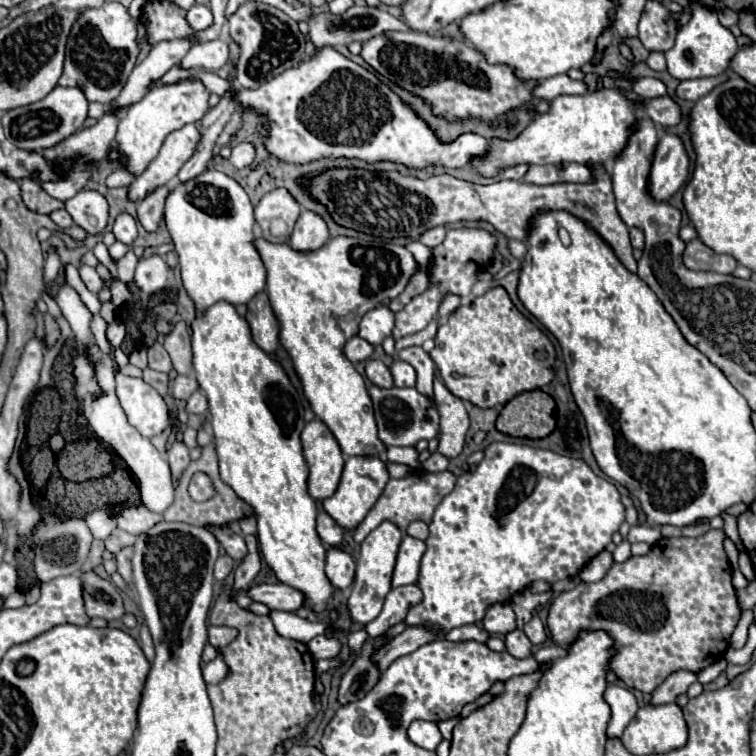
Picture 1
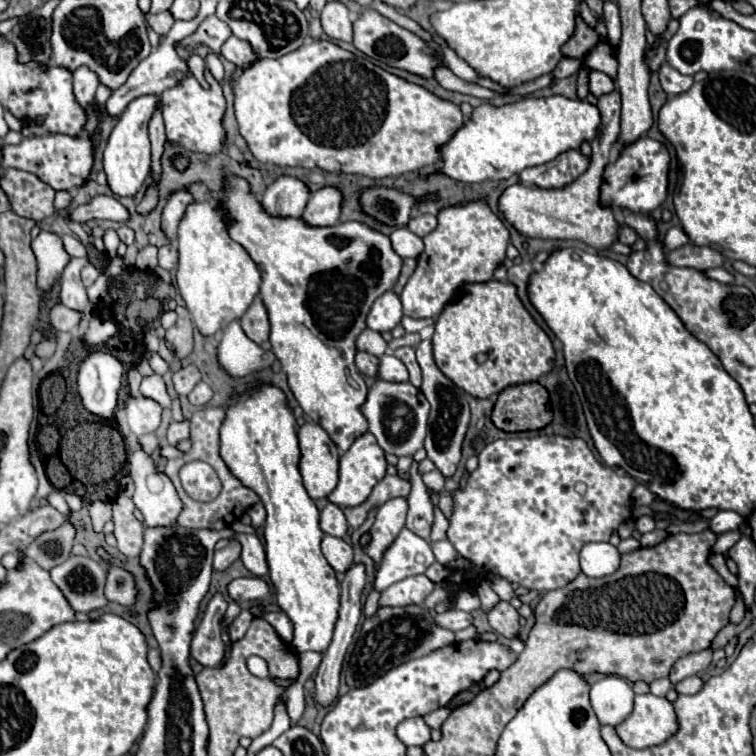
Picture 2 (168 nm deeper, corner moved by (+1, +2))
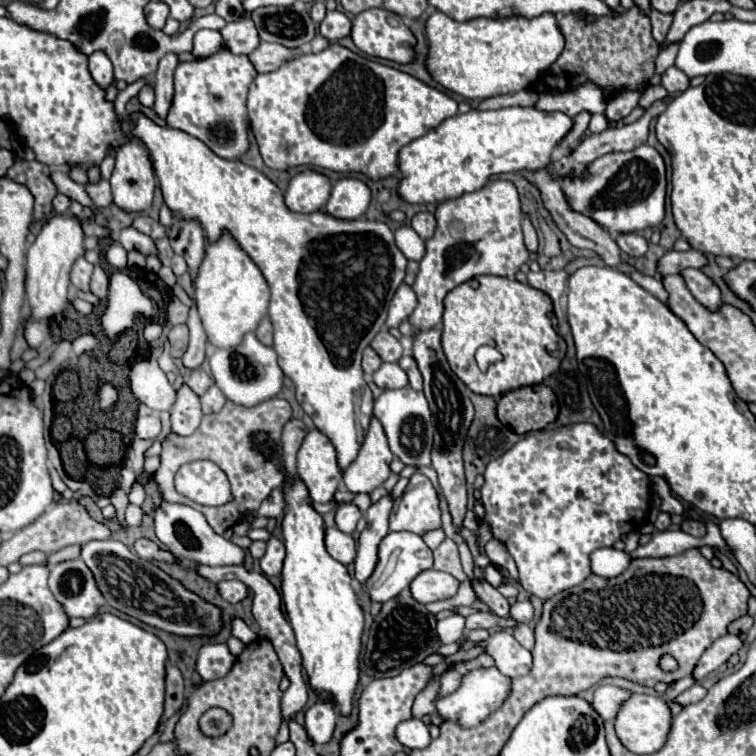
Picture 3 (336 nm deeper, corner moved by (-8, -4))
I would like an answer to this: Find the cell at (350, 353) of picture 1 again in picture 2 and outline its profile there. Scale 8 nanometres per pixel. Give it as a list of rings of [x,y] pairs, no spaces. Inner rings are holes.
[[[367,328],[357,338],[357,350],[365,350],[365,352],[379,358],[379,356],[383,356],[387,352],[387,342],[383,340],[383,336],[379,332]]]

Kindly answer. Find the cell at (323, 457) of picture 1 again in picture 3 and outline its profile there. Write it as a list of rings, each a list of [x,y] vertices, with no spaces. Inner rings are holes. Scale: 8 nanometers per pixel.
[[[320,430],[306,434],[298,450],[298,476],[310,490],[314,502],[328,502],[334,498],[342,470],[336,460],[336,448]]]

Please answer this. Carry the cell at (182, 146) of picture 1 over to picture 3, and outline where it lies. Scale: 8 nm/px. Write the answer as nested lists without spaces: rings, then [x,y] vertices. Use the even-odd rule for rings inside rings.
[[[222,48],[218,54],[200,58],[194,62],[180,62],[174,70],[174,100],[168,112],[168,126],[182,130],[198,140],[202,140],[220,158],[240,158],[248,150],[248,114],[246,114],[246,94],[250,82],[256,78],[256,70],[248,62],[248,56],[236,56]]]

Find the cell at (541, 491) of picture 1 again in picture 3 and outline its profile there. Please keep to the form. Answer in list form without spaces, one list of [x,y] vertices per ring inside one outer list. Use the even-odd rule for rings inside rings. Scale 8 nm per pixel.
[[[572,424],[530,434],[500,458],[492,460],[486,466],[484,478],[486,482],[480,494],[486,510],[484,520],[492,530],[492,538],[502,542],[514,558],[522,588],[542,600],[584,582],[592,574],[590,554],[596,548],[614,546],[628,532],[640,530],[650,508],[648,476],[632,466],[592,424]]]

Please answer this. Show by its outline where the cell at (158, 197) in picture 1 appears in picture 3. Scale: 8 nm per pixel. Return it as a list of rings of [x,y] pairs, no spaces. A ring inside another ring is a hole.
[[[166,54],[160,64],[158,70],[154,74],[154,92],[156,92],[156,104],[154,104],[154,112],[160,118],[168,116],[170,104],[172,104],[172,96],[174,96],[174,88],[172,88],[172,74],[174,68],[178,66],[178,56],[176,54]]]

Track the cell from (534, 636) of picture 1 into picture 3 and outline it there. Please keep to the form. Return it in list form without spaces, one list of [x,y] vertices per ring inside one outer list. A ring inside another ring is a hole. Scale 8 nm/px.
[[[526,600],[526,602],[516,602],[512,608],[510,608],[510,614],[516,622],[532,622],[534,618],[534,606]]]

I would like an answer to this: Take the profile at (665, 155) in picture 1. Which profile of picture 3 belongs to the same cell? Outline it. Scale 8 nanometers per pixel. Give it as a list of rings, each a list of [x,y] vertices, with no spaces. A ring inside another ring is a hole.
[[[644,144],[630,152],[598,158],[588,166],[582,178],[562,178],[562,190],[574,210],[590,216],[610,232],[638,232],[648,226],[658,226],[664,220],[666,166],[660,152]]]

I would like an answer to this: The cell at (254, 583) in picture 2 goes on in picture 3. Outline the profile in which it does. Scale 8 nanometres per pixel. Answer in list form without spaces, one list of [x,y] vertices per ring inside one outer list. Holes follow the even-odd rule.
[[[224,580],[218,582],[218,590],[222,594],[224,600],[228,600],[230,604],[238,604],[248,596],[248,586],[242,584],[240,580]]]

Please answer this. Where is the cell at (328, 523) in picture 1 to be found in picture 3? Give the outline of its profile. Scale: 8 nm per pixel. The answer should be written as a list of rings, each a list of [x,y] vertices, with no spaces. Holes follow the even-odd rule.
[[[352,504],[340,506],[336,510],[336,526],[338,526],[338,530],[344,532],[344,534],[352,534],[356,530],[356,524],[358,524],[360,516],[362,514],[360,514],[360,510],[356,506],[352,506]]]

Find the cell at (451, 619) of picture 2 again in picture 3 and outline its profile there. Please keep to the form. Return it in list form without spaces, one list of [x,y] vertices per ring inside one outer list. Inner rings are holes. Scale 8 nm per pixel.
[[[474,612],[466,618],[466,630],[476,630],[476,628],[486,628],[490,630],[492,626],[502,626],[502,628],[512,628],[516,626],[516,620],[504,620],[504,618],[496,618],[496,614],[490,612]]]

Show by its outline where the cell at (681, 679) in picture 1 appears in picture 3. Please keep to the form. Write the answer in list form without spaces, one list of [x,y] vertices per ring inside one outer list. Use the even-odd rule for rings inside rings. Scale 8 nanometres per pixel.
[[[726,634],[722,638],[718,638],[704,654],[702,658],[698,660],[692,676],[694,680],[702,680],[704,676],[708,676],[712,670],[720,668],[734,652],[738,652],[742,646],[742,640],[738,636],[732,636],[732,634]]]

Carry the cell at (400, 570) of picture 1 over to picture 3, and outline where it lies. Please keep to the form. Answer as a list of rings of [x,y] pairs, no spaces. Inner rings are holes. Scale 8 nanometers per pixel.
[[[390,532],[382,542],[378,550],[378,564],[372,572],[372,578],[366,582],[366,590],[374,602],[384,604],[386,600],[400,594],[404,588],[410,586],[410,582],[424,570],[432,568],[432,550],[424,544],[424,540],[418,534],[412,532]]]

